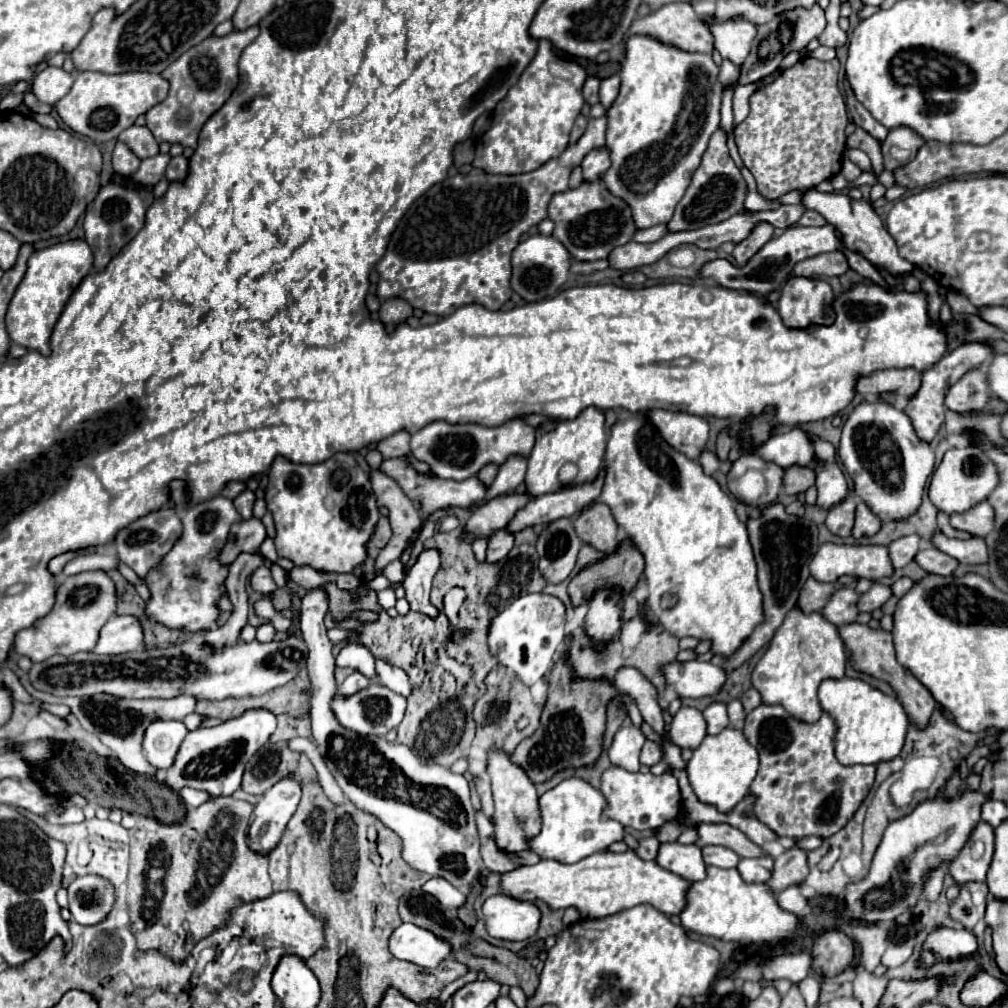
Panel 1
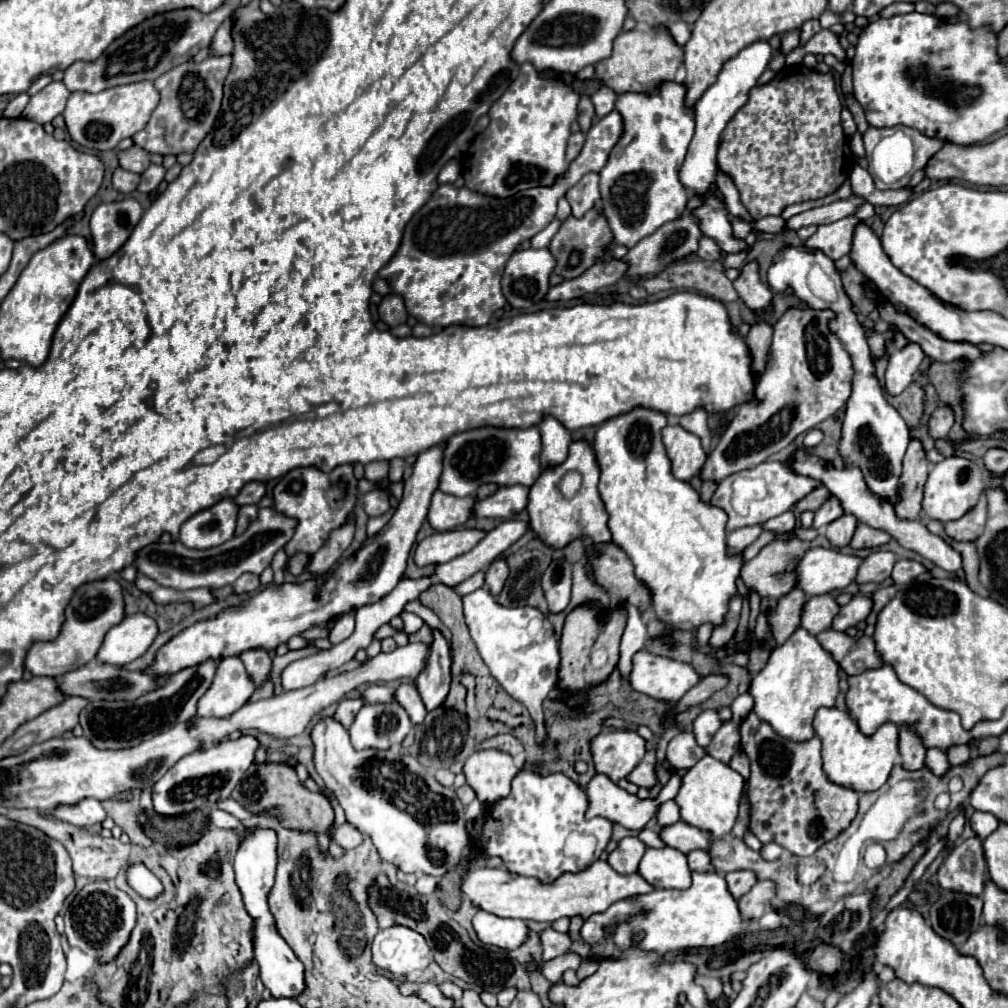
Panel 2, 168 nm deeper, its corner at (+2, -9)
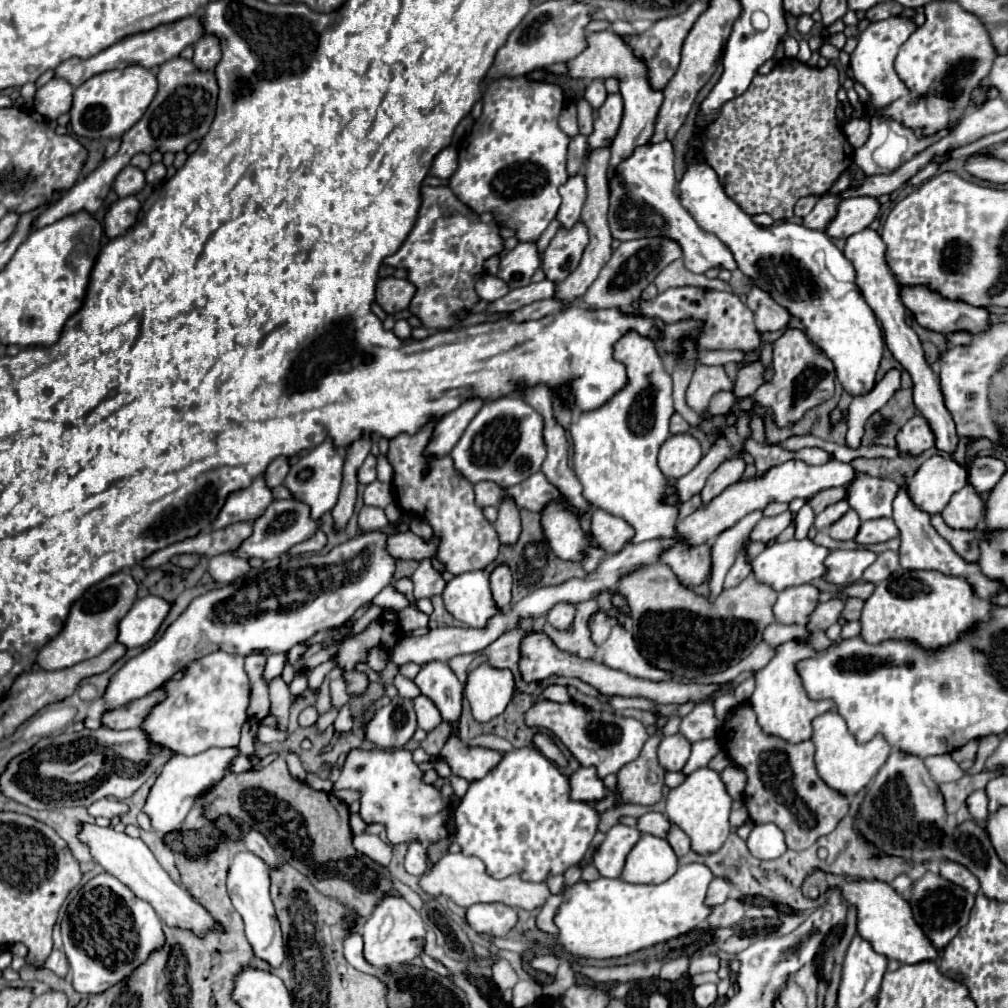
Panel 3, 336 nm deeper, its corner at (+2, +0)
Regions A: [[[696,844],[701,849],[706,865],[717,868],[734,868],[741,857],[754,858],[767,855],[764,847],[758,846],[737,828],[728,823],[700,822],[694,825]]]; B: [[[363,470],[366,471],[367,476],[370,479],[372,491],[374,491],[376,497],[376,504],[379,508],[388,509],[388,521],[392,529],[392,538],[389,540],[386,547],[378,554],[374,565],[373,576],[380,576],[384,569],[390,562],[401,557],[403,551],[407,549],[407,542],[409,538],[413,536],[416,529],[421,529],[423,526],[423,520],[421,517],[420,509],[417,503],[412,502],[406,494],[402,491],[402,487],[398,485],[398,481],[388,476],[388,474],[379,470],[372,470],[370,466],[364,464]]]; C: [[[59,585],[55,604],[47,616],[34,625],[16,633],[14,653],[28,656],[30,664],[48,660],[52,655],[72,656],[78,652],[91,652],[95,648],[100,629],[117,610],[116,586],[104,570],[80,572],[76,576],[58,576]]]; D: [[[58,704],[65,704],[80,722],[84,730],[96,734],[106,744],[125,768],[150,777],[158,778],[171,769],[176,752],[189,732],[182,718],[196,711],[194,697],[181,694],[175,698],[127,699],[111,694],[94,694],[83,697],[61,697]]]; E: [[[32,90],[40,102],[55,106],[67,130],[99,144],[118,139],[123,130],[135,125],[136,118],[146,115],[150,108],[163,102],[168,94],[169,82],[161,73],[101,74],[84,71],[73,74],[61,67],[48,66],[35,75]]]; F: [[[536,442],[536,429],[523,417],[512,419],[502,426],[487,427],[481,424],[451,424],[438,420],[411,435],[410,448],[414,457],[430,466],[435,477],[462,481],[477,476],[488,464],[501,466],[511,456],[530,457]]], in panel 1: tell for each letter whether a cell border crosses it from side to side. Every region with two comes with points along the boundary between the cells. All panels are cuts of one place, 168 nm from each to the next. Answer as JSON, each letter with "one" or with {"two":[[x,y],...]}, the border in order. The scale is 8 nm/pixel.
{"A":{"two":[[700,848],[706,844],[724,845],[740,857]]},"B":"one","C":"one","D":{"two":[[180,721],[158,718],[144,731],[144,756],[160,773]]},"E":{"two":[[74,74],[71,87],[55,105]]},"F":"one"}

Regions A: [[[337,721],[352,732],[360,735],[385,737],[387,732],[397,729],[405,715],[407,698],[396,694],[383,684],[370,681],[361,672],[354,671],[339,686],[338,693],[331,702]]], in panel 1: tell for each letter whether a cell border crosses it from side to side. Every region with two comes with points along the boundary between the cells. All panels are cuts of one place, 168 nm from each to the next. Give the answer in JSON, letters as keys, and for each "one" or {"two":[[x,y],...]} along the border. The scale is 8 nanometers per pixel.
{"A":{"two":[[371,681],[366,687],[351,695],[337,695]]}}

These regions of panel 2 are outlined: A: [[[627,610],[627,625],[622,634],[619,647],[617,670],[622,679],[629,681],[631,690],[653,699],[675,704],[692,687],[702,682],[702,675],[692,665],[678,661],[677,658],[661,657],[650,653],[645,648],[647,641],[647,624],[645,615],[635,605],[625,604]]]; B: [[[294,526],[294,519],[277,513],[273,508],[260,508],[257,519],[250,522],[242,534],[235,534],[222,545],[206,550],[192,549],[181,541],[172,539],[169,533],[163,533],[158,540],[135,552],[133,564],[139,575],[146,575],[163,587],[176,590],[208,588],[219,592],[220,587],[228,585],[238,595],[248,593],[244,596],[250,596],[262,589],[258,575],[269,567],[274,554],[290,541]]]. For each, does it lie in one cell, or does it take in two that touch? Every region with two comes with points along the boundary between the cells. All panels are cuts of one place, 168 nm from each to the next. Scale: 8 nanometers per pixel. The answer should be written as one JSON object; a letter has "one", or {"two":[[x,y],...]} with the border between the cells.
{"A":{"two":[[644,648],[632,658],[629,680]]},"B":{"two":[[257,575],[253,572],[245,572],[232,584],[231,588]]}}

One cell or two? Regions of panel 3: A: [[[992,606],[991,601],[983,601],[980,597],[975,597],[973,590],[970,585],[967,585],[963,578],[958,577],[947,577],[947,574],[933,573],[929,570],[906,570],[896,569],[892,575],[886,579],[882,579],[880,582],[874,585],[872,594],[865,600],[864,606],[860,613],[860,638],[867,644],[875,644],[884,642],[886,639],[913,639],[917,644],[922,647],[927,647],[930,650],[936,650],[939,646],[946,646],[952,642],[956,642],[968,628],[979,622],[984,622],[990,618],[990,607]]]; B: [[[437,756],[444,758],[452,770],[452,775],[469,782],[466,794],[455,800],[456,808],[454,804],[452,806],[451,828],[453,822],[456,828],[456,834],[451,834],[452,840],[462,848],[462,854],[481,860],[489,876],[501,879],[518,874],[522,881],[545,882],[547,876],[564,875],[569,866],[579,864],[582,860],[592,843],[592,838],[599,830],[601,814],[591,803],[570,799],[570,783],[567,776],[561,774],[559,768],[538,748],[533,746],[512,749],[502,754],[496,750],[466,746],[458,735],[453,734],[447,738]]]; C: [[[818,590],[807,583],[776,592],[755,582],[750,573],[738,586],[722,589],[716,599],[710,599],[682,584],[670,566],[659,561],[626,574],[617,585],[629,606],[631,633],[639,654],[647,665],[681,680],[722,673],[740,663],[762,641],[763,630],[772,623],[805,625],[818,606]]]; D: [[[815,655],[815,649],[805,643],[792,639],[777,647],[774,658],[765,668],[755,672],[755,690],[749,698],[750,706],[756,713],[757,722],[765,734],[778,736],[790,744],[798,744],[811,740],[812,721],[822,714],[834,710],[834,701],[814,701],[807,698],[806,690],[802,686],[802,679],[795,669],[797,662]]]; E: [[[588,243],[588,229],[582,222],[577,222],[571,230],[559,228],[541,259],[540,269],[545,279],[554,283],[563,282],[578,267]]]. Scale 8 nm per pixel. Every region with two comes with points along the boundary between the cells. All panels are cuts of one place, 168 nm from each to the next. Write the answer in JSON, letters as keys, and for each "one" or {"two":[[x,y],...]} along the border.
{"A":"one","B":{"two":[[502,754],[498,761],[482,777],[474,778],[469,783]]},"C":{"two":[[778,592],[771,606],[775,622]]},"D":"one","E":"one"}

